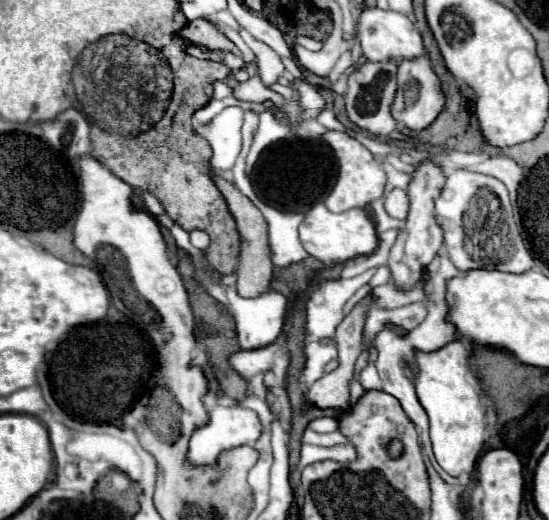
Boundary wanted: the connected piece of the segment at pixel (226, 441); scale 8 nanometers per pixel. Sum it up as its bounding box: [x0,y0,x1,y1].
[187,405,263,465]

